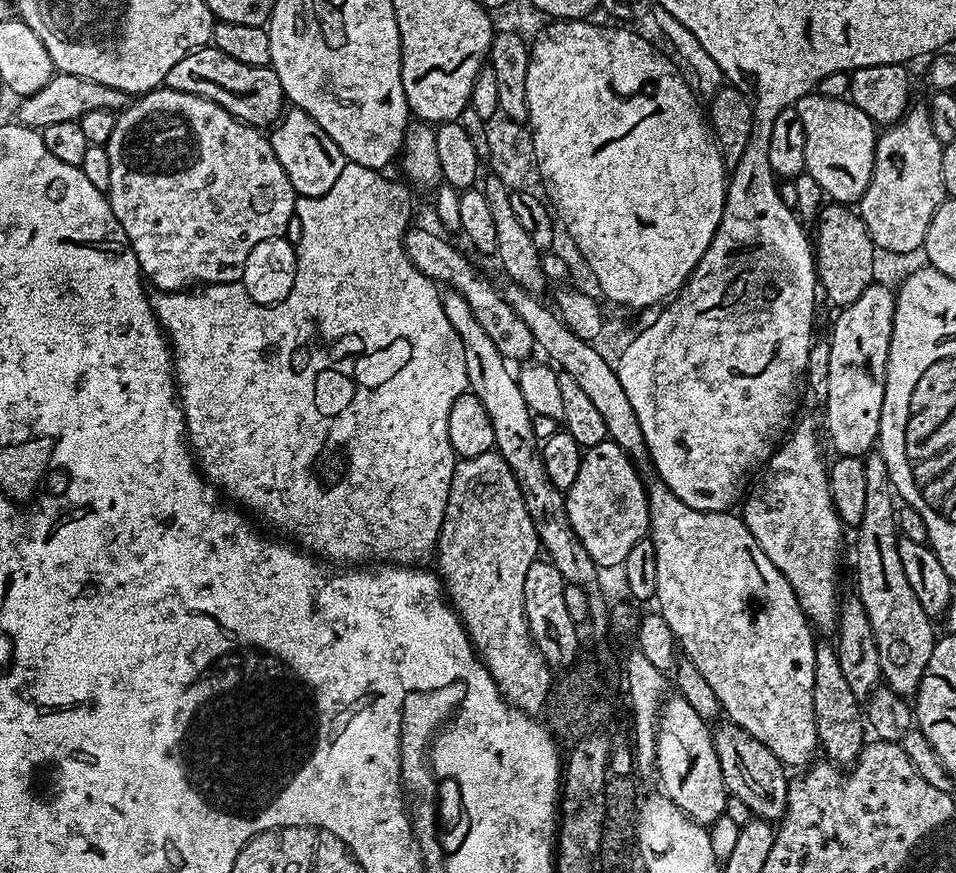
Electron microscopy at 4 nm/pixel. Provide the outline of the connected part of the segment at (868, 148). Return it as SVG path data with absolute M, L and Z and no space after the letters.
M809 94L801 96L794 107L798 118L802 118L802 130L806 134L805 169L814 176L829 201L845 206L855 205L862 198L866 186L870 186L870 178L876 161L877 125L873 124L871 118L858 106L852 104L848 98L835 100L819 94Z

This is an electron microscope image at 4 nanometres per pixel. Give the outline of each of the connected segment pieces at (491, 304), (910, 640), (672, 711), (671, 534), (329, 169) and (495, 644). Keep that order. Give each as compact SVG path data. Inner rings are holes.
M405 227L403 241L406 258L410 258L413 266L422 274L426 274L426 278L464 295L466 302L470 302L470 310L474 310L474 318L478 318L482 330L486 330L486 334L493 340L494 346L498 346L505 360L527 361L531 357L528 355L534 352L530 326L526 326L526 322L522 322L522 318L514 312L510 302L506 302L503 291L499 287L496 289L450 241L443 240L444 236L439 231L436 232L431 232L428 228Z
M873 450L863 457L864 465L866 466L866 507L862 513L862 522L855 525L854 532L856 532L856 588L858 597L862 602L862 606L865 607L865 612L870 620L870 626L873 628L873 636L876 639L878 648L878 658L881 659L881 674L882 680L889 688L893 688L898 695L905 698L915 697L916 691L920 689L920 683L922 682L922 674L926 674L926 662L930 662L930 654L934 650L936 641L938 639L938 632L932 629L934 626L934 620L929 617L923 610L921 603L918 600L916 594L914 594L913 587L910 586L909 579L906 578L905 569L901 563L901 555L898 554L898 544L900 536L898 535L898 520L894 515L894 508L892 512L892 500L894 501L894 489L892 487L892 480L888 477L888 471L886 470L886 462L882 458L882 454L879 450Z
M679 694L667 697L660 707L656 724L655 771L660 771L663 791L691 820L711 826L724 815L724 807L730 795L722 778L722 766L718 766L718 754L712 741L713 729L694 711L694 706Z
M652 478L652 481L649 479L646 487L648 490L648 531L654 546L654 558L658 561L658 582L654 600L655 603L660 603L657 605L662 618L666 618L666 622L670 622L670 630L676 635L677 645L682 649L683 655L692 660L694 666L698 666L698 671L705 676L706 682L710 682L714 694L718 694L721 709L731 723L742 726L742 730L754 734L754 738L758 738L758 742L762 742L762 746L769 748L780 759L781 764L785 766L793 764L796 768L801 767L800 769L811 765L814 760L812 755L818 752L813 697L816 640L814 635L812 636L813 625L809 624L808 617L800 609L800 603L790 582L781 574L778 566L774 566L774 562L770 562L770 558L766 558L762 546L758 546L754 534L750 534L750 530L744 525L744 521L739 515L732 516L731 511L703 512L694 510L690 506L686 506L686 502L682 502L682 498L675 496L658 478Z
M289 107L281 115L278 123L271 129L270 139L274 154L278 154L278 162L282 162L282 170L286 170L286 178L290 178L290 186L297 196L321 196L334 186L338 174L342 174L346 157L338 150L338 142L322 130L302 109Z
M493 450L474 458L457 459L434 553L434 560L440 563L438 575L453 610L464 624L468 640L494 678L500 695L513 708L529 714L543 713L548 692L554 683L553 669L548 667L533 642L524 613L526 570L530 570L540 551L540 539L536 537L534 522L530 522L522 490L500 453Z

